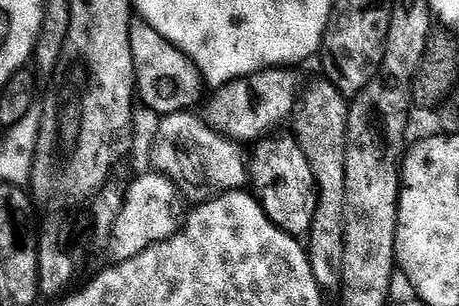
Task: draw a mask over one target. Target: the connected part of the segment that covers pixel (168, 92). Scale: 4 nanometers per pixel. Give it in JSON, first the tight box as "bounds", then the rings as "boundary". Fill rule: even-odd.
{"bounds":[131,24,206,116],"boundary":[[[142,24],[131,28],[131,56],[134,57],[137,97],[156,116],[185,112],[201,105],[206,79],[176,47],[170,45],[156,30]]]}

